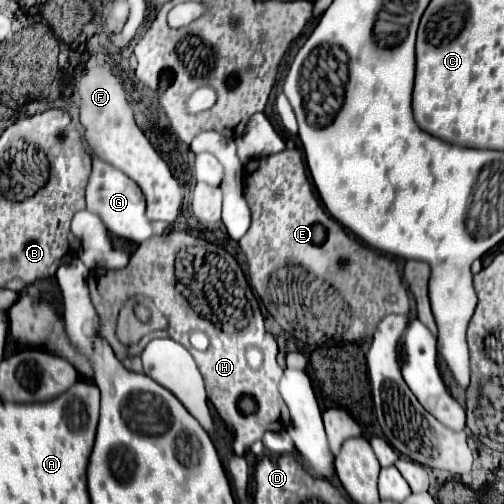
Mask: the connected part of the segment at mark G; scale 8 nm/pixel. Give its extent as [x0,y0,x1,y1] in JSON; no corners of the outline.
[86,158,152,244]

